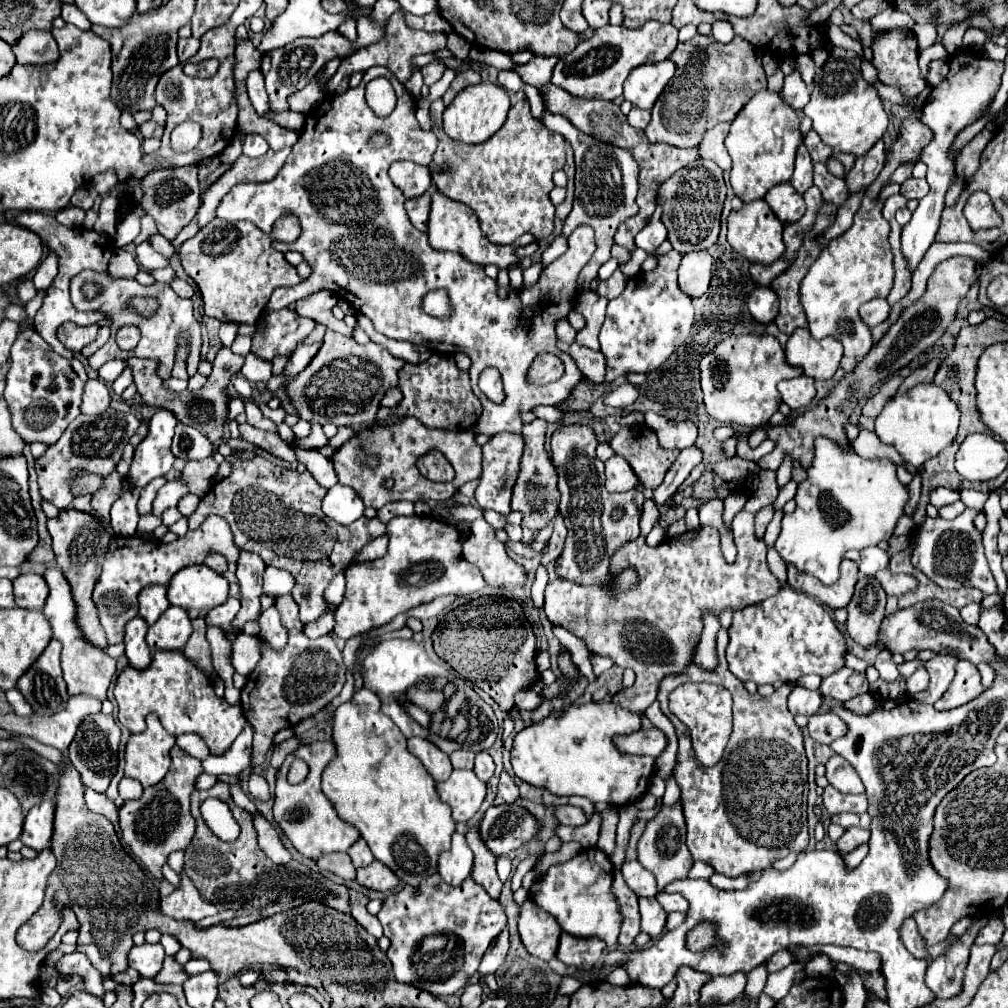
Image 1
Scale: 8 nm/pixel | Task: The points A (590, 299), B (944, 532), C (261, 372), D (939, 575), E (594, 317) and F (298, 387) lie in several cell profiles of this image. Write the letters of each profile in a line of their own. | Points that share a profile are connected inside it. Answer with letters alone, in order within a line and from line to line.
A E
B D
C
F

